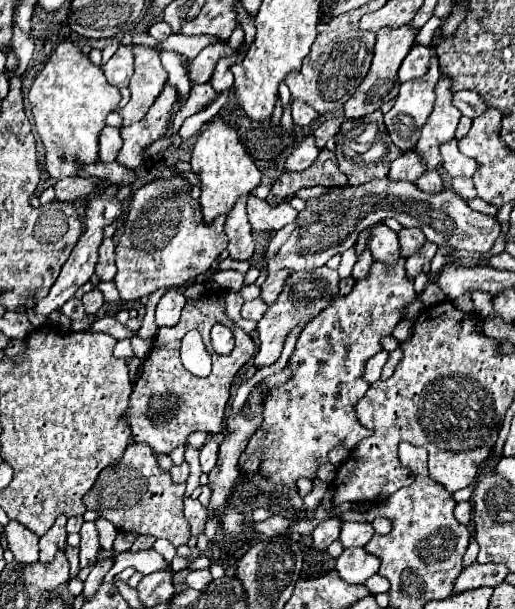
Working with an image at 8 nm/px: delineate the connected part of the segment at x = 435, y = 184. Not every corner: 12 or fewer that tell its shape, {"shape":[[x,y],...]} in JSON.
{"shape":[[436,170],[424,172],[416,186],[424,192],[442,192]]}

